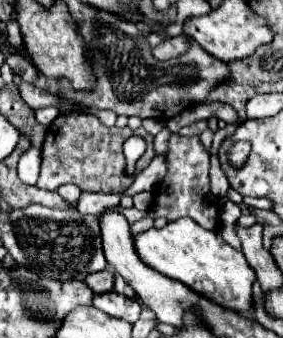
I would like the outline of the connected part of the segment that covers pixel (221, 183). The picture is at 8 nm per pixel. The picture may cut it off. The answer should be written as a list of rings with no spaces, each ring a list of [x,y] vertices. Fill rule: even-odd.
[[[211,157],[209,177],[211,177],[211,193],[217,195],[217,197],[225,197],[225,193],[229,189],[229,183],[227,183],[227,177],[223,175],[223,169],[221,169],[217,157]]]

